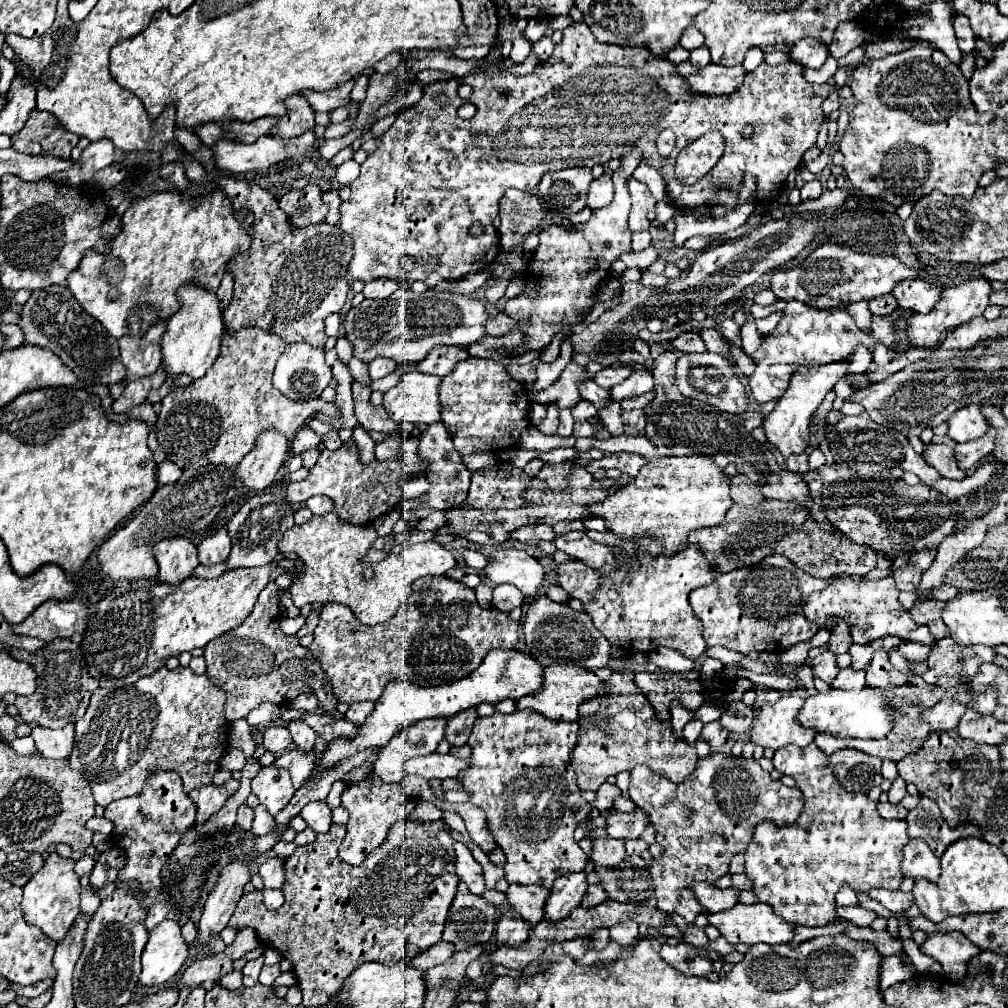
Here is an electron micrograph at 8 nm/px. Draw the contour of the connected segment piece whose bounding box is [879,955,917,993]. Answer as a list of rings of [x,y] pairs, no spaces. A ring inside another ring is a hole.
[[[895,955],[883,957],[881,967],[879,967],[879,993],[885,991],[889,985],[903,981],[903,979],[909,979],[909,977],[915,977],[915,975],[917,975],[917,971],[911,961],[903,965],[903,961]]]

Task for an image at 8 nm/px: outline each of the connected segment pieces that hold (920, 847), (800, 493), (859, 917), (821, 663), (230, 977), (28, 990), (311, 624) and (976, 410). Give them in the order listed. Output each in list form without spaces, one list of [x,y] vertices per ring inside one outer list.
[[[911,839],[903,849],[901,873],[905,877],[913,877],[913,879],[923,877],[935,883],[939,879],[939,859],[933,855],[933,851],[925,841]]]
[[[665,351],[654,362],[652,375],[655,382],[655,399],[643,411],[647,421],[655,427],[655,435],[669,437],[677,445],[687,445],[701,455],[725,453],[731,459],[731,463],[735,463],[737,471],[749,477],[759,487],[763,497],[785,503],[797,503],[801,509],[809,511],[811,507],[807,503],[811,503],[813,499],[809,497],[809,485],[805,485],[803,473],[793,473],[789,469],[783,469],[775,461],[771,451],[763,443],[755,441],[751,433],[745,431],[743,421],[737,415],[721,413],[719,409],[713,409],[713,405],[681,397],[674,378],[676,361],[675,354]]]
[[[853,905],[853,907],[839,907],[837,909],[839,917],[857,925],[857,927],[869,927],[875,919],[877,919],[877,913],[875,911],[869,911],[869,909],[863,909],[861,905]]]
[[[823,651],[821,655],[817,655],[817,657],[813,659],[813,665],[815,665],[813,673],[815,673],[819,679],[823,679],[825,683],[831,683],[831,681],[837,677],[837,673],[839,673],[837,655],[835,655],[833,651]]]
[[[232,971],[220,980],[220,985],[227,989],[238,989],[243,985],[241,971]]]
[[[45,979],[45,981],[41,981],[41,983],[35,983],[35,985],[31,985],[31,987],[19,987],[19,985],[13,985],[13,983],[9,983],[9,991],[15,991],[17,993],[17,997],[27,997],[27,999],[33,999],[33,997],[39,997],[45,989],[49,989],[53,985],[53,981],[51,979]]]
[[[311,609],[311,613],[307,615],[305,625],[297,631],[297,637],[303,637],[303,635],[307,635],[307,633],[313,633],[313,629],[317,627],[317,623],[319,623],[319,613],[317,613],[315,609]]]
[[[981,403],[957,409],[947,419],[947,425],[949,425],[947,435],[957,443],[965,443],[965,441],[981,437],[987,431],[987,421],[981,413]]]

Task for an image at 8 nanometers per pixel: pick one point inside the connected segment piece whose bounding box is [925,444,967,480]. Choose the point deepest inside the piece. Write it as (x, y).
(942, 457)

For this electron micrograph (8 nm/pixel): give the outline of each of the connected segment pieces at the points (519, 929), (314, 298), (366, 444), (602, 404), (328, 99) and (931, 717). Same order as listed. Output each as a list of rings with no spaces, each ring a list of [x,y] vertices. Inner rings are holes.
[[[503,915],[497,921],[495,937],[497,937],[497,947],[519,947],[527,941],[531,925],[523,919],[511,919],[509,915]]]
[[[175,125],[175,139],[185,147],[185,151],[195,155],[213,179],[217,179],[217,185],[223,187],[227,197],[231,197],[235,213],[241,211],[237,213],[239,219],[245,211],[253,211],[255,215],[249,251],[229,261],[229,271],[235,275],[235,287],[233,299],[223,311],[225,333],[237,333],[241,327],[259,327],[271,335],[279,335],[287,343],[303,341],[313,347],[323,347],[327,339],[323,325],[325,317],[341,311],[347,301],[347,265],[353,257],[351,237],[339,231],[339,227],[327,223],[291,229],[287,215],[279,209],[277,199],[269,191],[259,185],[249,187],[247,181],[237,181],[233,177],[219,177],[213,167],[211,151],[201,145],[197,135]]]
[[[356,426],[353,429],[352,439],[359,449],[359,455],[361,455],[361,462],[363,464],[369,464],[375,459],[375,443],[371,442],[369,434],[364,431],[364,429],[360,429],[360,426]]]
[[[593,379],[583,383],[579,391],[581,391],[583,399],[587,399],[587,401],[591,401],[595,405],[595,409],[605,409],[605,407],[611,405],[611,393],[605,391],[603,387],[599,387]]]
[[[347,81],[347,83],[341,83],[329,91],[305,91],[301,93],[309,105],[315,109],[315,111],[331,111],[331,109],[337,109],[337,107],[343,107],[349,103],[349,93],[353,89],[353,81]]]
[[[943,699],[939,705],[935,705],[931,711],[925,711],[921,715],[921,721],[931,725],[931,731],[953,731],[957,727],[959,717],[965,713],[965,707],[951,701],[951,699]]]

